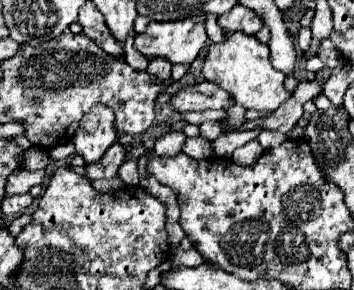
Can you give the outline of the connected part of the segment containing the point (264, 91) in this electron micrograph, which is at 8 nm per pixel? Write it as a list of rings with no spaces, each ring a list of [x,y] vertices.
[[[224,30],[226,40],[222,44],[210,44],[202,74],[210,82],[218,82],[226,92],[232,94],[234,102],[244,108],[254,108],[262,112],[274,112],[284,100],[290,98],[290,92],[284,88],[282,72],[274,70],[268,60],[268,46],[260,44],[254,36],[242,32]]]

